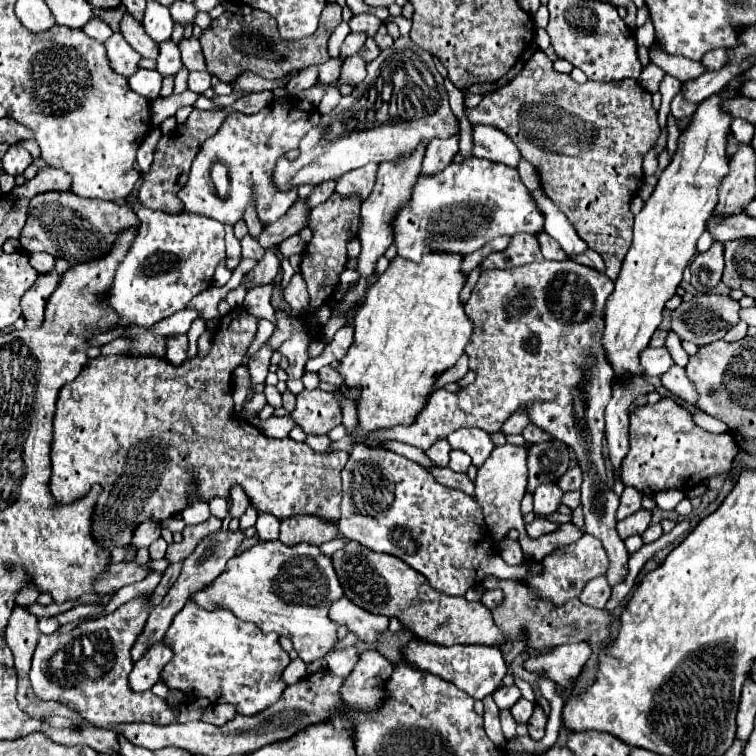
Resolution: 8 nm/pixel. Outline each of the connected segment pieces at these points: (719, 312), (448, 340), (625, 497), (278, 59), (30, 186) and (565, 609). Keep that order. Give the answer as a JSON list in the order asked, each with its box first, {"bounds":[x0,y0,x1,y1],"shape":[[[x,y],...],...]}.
[{"bounds":[672,294,740,346],"shape":[[[702,294],[694,296],[690,302],[682,302],[674,312],[672,312],[672,330],[680,336],[680,340],[690,340],[698,346],[712,344],[716,340],[722,340],[724,334],[738,324],[740,304],[732,300],[730,296],[720,296],[720,294]]]},{"bounds":[338,252,472,446],"shape":[[[440,252],[426,254],[420,264],[396,256],[390,262],[388,270],[370,288],[366,304],[354,318],[354,344],[348,348],[346,356],[340,360],[338,366],[338,372],[344,378],[344,386],[360,392],[356,400],[358,426],[352,432],[354,444],[378,446],[366,440],[370,432],[392,428],[398,424],[410,426],[434,392],[436,378],[452,368],[464,354],[464,348],[472,336],[472,322],[468,322],[464,314],[464,304],[460,302],[460,290],[466,284],[466,276],[460,276],[460,262],[462,256]]]},{"bounds":[618,488,642,520],"shape":[[[624,488],[622,496],[620,496],[620,510],[618,510],[618,520],[624,520],[626,516],[634,514],[640,510],[640,500],[642,500],[642,494],[636,490],[636,488]]]},{"bounds":[200,4,342,82],"shape":[[[326,4],[316,34],[288,42],[282,40],[276,28],[276,20],[270,14],[264,14],[260,10],[252,10],[250,16],[238,16],[232,12],[224,12],[220,18],[216,18],[200,38],[202,54],[206,60],[206,72],[216,76],[222,82],[234,82],[242,72],[252,72],[256,76],[262,76],[266,80],[276,80],[286,74],[300,72],[308,66],[320,66],[324,64],[328,54],[328,38],[332,36],[334,28],[342,22],[342,8],[334,4]]]},{"bounds":[12,168,72,198],"shape":[[[42,168],[36,174],[36,178],[28,180],[22,186],[16,186],[12,194],[34,198],[36,194],[42,194],[42,192],[60,192],[60,190],[68,192],[70,188],[72,188],[72,176],[68,172],[58,168]]]},{"bounds":[482,578,612,650],"shape":[[[488,578],[488,582],[482,582],[482,586],[488,590],[492,588],[504,590],[504,600],[500,602],[500,606],[492,610],[494,622],[504,634],[504,644],[512,644],[522,634],[526,634],[526,646],[534,650],[546,650],[574,642],[590,642],[594,646],[594,642],[600,644],[608,640],[608,628],[612,620],[608,610],[580,606],[578,598],[572,598],[566,604],[556,606],[546,598],[536,598],[524,582],[514,582],[514,580],[496,582],[494,578]]]}]

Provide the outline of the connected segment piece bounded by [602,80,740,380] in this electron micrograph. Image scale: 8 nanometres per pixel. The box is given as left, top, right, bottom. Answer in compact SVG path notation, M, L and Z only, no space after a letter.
M732 80L724 96L712 96L698 104L690 126L678 138L678 150L666 170L660 174L652 196L644 208L634 216L632 246L622 262L616 278L616 288L606 300L602 346L606 360L614 370L614 380L628 376L642 376L640 352L648 346L652 334L662 322L664 304L676 294L684 268L696 254L696 242L706 230L706 220L712 216L718 202L718 188L728 174L726 140L732 118L720 110L722 102L738 96L740 84Z

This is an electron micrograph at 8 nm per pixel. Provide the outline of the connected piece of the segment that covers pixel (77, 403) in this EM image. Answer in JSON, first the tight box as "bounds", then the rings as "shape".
{"bounds":[48,308,348,562],"shape":[[[234,308],[230,314],[220,318],[220,326],[214,330],[214,338],[212,338],[212,352],[206,358],[194,358],[190,362],[184,362],[182,366],[172,366],[168,364],[164,358],[124,358],[124,354],[118,356],[100,356],[90,360],[90,366],[82,368],[82,372],[76,376],[74,382],[66,384],[60,394],[58,394],[58,402],[56,402],[56,414],[54,414],[54,440],[52,440],[52,478],[48,482],[48,488],[54,496],[54,500],[58,504],[72,504],[80,498],[84,498],[90,490],[90,486],[94,482],[98,482],[102,486],[100,496],[96,498],[94,504],[94,516],[92,516],[92,536],[96,538],[96,542],[100,542],[104,548],[128,548],[124,562],[132,562],[132,558],[136,556],[136,550],[132,546],[132,534],[136,530],[138,524],[146,522],[146,520],[154,520],[154,522],[162,522],[178,512],[182,512],[188,506],[188,498],[190,498],[190,484],[196,482],[198,486],[198,498],[204,502],[210,502],[214,496],[220,498],[228,498],[230,490],[234,486],[240,486],[248,500],[250,506],[260,514],[260,512],[268,512],[272,516],[276,516],[278,520],[286,520],[290,516],[298,516],[298,514],[310,514],[310,516],[318,516],[326,522],[336,524],[340,520],[340,503],[342,500],[342,481],[341,472],[348,460],[348,452],[332,452],[332,454],[324,454],[324,452],[314,452],[310,446],[306,446],[304,442],[294,442],[290,438],[282,438],[282,440],[274,440],[274,438],[266,438],[262,436],[262,432],[258,428],[252,428],[248,422],[234,418],[234,404],[232,404],[232,370],[242,362],[248,346],[252,344],[254,336],[258,330],[258,318],[252,316],[250,312],[246,312],[244,308]]]}

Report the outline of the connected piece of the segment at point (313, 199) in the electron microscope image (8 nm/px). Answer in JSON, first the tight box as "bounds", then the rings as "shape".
{"bounds":[306,180,336,210],"shape":[[[328,180],[328,182],[322,182],[318,188],[314,188],[314,190],[312,190],[312,194],[308,194],[308,196],[306,196],[306,204],[310,204],[310,206],[306,206],[306,208],[308,208],[308,210],[312,210],[316,204],[326,202],[326,200],[332,196],[334,186],[336,186],[336,182],[334,182],[334,180]]]}

